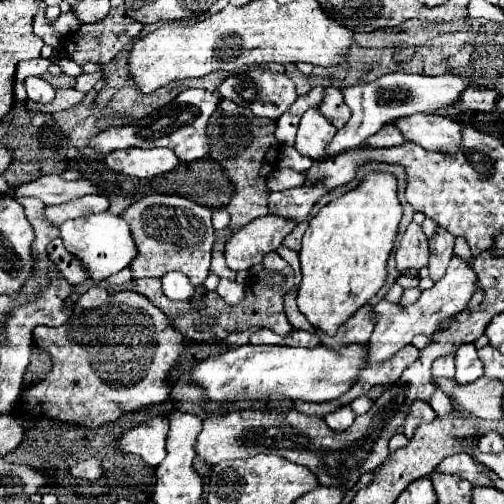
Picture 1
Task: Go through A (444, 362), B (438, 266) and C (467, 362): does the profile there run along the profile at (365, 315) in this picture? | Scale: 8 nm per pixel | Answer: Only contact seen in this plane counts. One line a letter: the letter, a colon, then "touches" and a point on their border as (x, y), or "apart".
A: apart
B: apart
C: apart

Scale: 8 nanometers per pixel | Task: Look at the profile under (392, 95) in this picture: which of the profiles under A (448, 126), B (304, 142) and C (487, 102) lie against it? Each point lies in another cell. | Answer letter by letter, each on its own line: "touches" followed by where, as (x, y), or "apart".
A: touches (418, 112)
B: touches (326, 145)
C: touches (459, 101)

